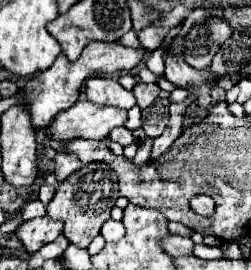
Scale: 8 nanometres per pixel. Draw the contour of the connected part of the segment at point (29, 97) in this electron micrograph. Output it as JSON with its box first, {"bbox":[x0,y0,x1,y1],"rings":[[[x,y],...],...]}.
{"bbox":[21,41,145,129],"rings":[[[91,41],[85,47],[85,53],[81,53],[81,57],[77,61],[69,61],[63,53],[55,59],[55,63],[45,69],[39,71],[33,79],[29,79],[23,87],[21,93],[21,101],[25,101],[31,109],[31,121],[35,129],[47,127],[53,117],[63,111],[69,109],[73,105],[73,101],[77,101],[77,95],[83,87],[83,81],[93,77],[97,71],[101,71],[103,75],[111,75],[117,71],[131,71],[133,67],[137,67],[141,63],[141,59],[145,57],[145,49],[133,49],[133,47],[125,47],[119,41],[115,43],[107,43],[107,41]]]}

